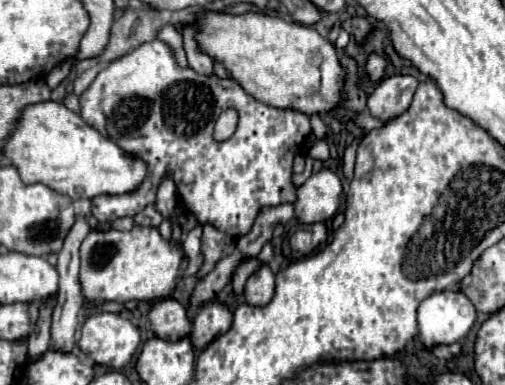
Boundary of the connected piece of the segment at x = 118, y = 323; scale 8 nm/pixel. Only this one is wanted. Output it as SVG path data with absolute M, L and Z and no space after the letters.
M92 313L82 323L78 347L98 365L122 369L138 345L138 329L116 313Z

